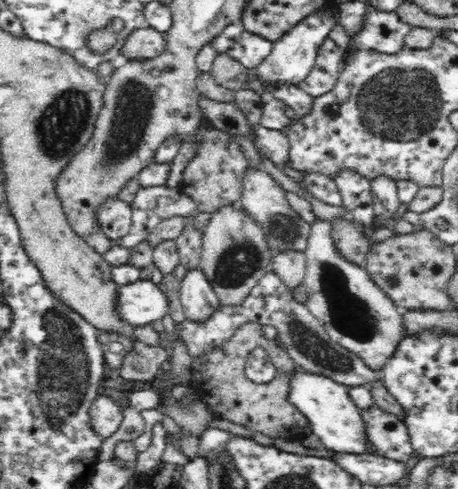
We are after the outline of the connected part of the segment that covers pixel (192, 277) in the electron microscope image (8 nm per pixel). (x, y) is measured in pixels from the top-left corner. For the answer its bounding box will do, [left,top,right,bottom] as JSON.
[180,267,220,319]

